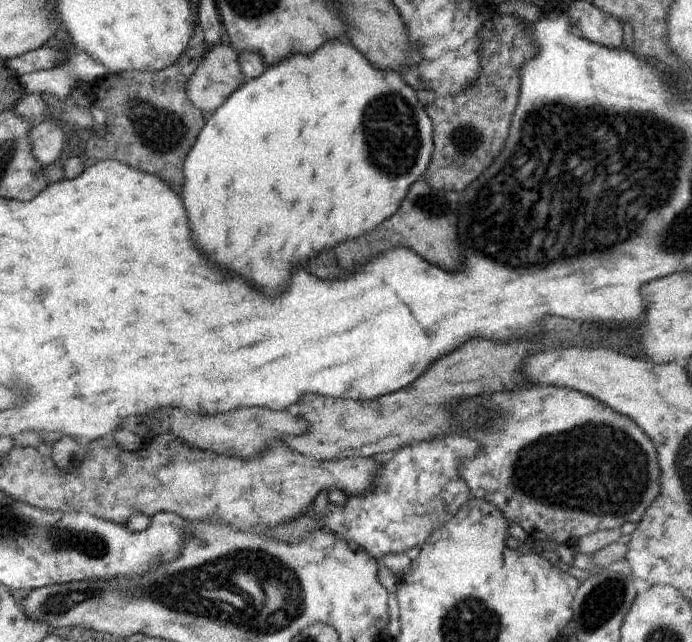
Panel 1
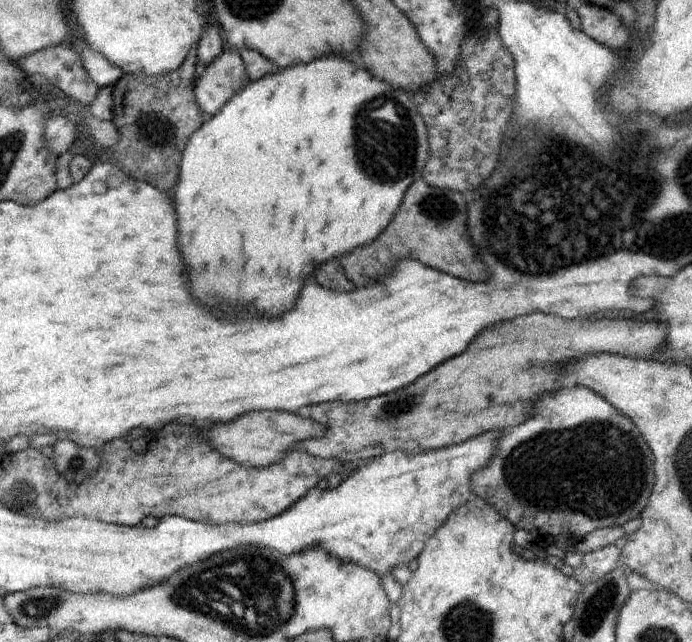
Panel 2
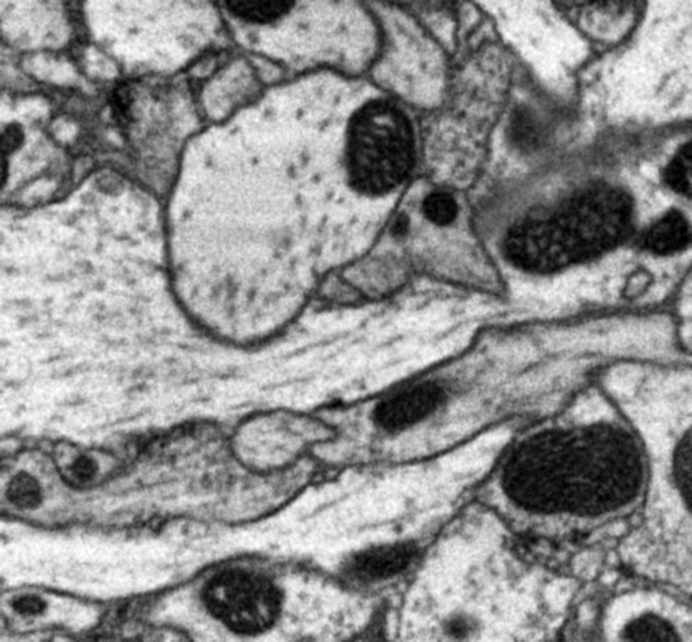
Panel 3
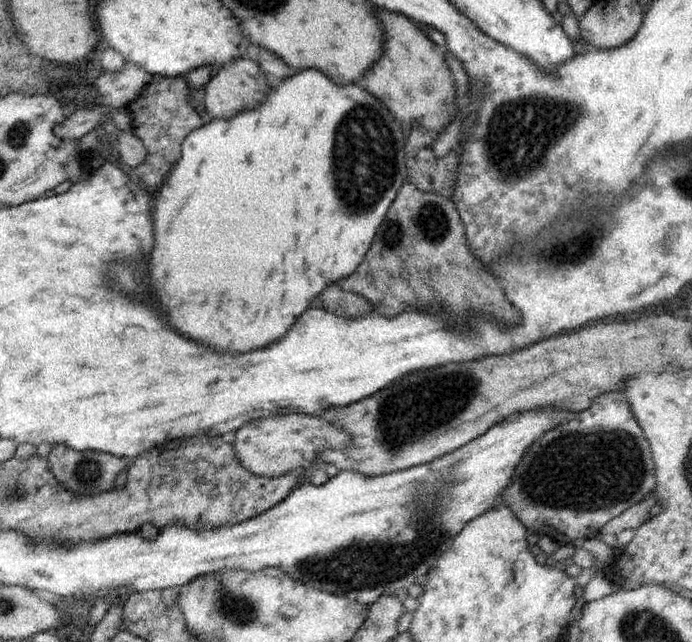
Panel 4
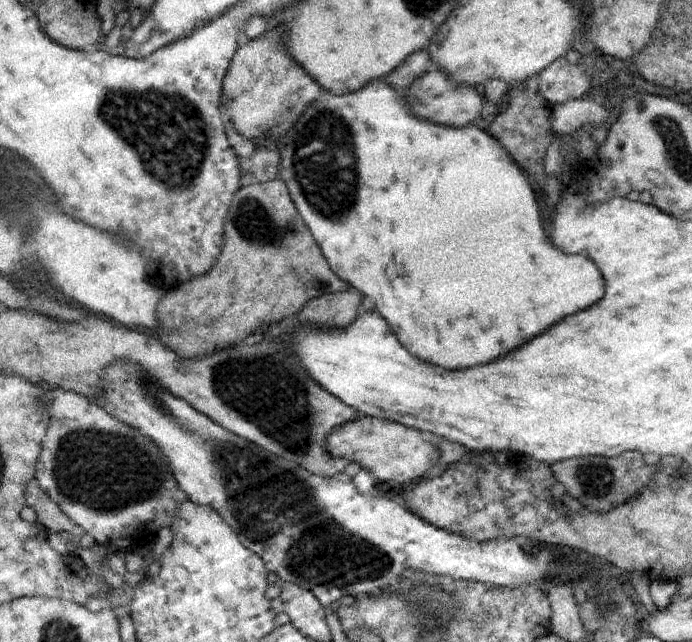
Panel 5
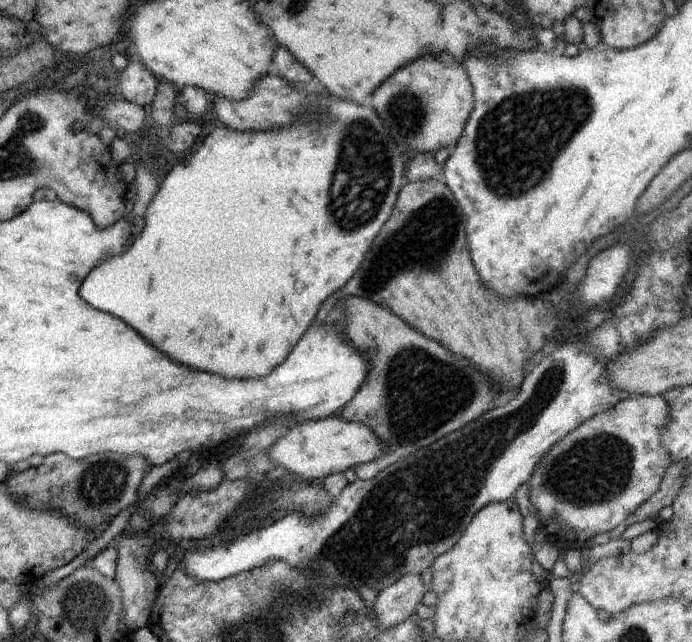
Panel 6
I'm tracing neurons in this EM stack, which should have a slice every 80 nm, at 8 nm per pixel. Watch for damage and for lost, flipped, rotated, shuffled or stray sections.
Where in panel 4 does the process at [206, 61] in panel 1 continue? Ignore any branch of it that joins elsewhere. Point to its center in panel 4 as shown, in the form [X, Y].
[242, 86]

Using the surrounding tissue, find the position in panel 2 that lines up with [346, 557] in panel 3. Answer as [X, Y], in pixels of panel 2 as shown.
[351, 554]

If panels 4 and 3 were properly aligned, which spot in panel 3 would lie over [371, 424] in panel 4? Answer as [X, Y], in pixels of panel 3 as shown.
[368, 422]

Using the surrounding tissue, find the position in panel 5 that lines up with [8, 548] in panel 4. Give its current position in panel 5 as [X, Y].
[679, 552]

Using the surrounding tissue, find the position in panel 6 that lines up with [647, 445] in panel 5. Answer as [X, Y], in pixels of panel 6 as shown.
[44, 445]

